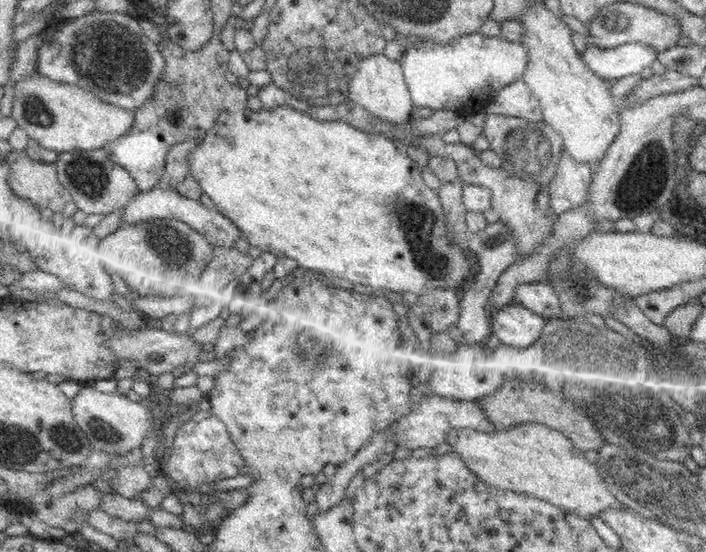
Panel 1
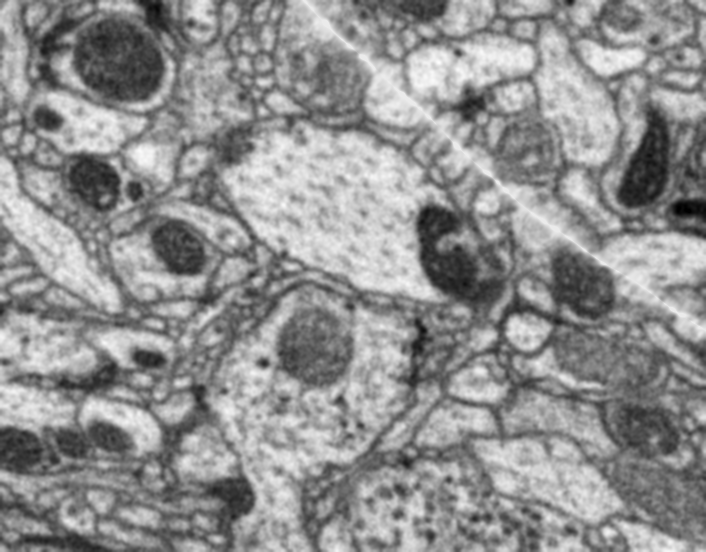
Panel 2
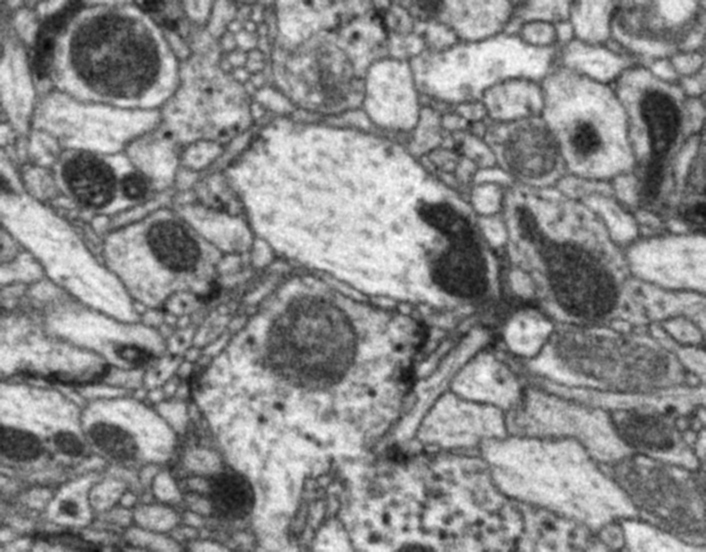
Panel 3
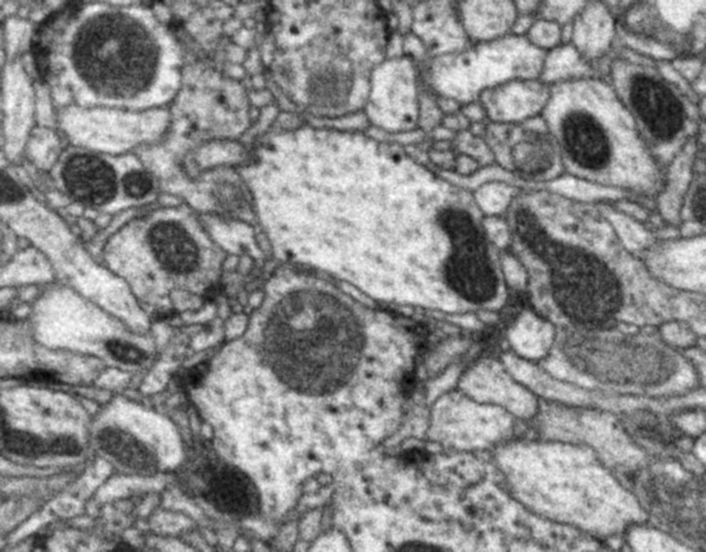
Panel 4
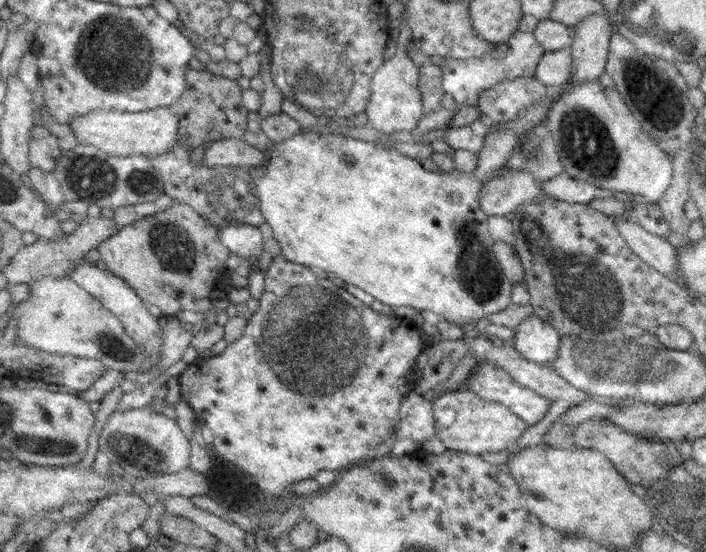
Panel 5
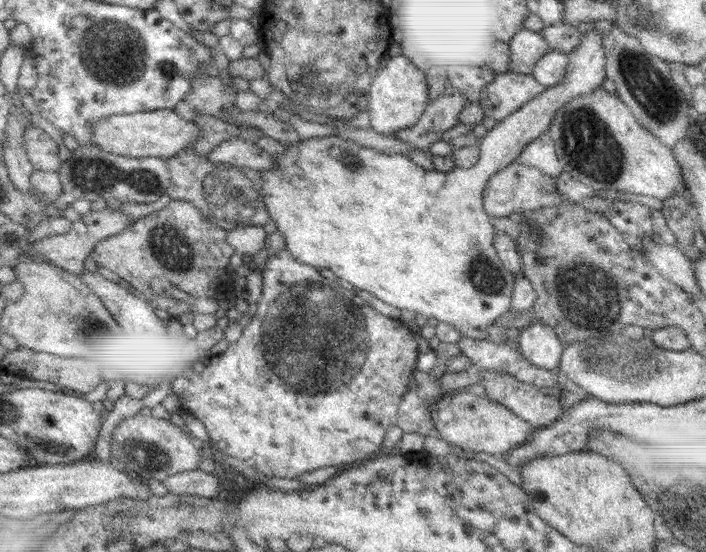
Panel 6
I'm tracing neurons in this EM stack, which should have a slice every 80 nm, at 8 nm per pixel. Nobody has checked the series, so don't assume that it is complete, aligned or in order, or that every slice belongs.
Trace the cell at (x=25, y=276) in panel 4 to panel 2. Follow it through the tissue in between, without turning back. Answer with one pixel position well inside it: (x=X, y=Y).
(x=1, y=278)

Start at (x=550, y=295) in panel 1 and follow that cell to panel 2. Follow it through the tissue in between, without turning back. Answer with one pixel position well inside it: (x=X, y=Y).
(x=539, y=297)

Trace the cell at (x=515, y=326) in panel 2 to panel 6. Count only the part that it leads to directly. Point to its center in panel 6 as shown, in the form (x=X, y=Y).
(x=541, y=346)

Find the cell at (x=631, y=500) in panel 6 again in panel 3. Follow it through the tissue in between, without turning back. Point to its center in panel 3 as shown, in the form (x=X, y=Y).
(x=557, y=475)

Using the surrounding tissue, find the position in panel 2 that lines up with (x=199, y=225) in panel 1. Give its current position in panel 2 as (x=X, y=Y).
(x=207, y=229)

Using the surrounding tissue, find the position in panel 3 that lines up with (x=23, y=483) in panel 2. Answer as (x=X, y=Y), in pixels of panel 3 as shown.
(x=19, y=480)

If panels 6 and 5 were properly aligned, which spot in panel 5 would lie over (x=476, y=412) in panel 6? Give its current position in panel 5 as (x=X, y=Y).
(x=476, y=412)

